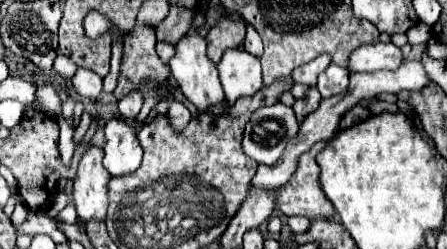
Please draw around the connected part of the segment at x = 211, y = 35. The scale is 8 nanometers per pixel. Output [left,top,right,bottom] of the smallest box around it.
[206,17,246,65]

